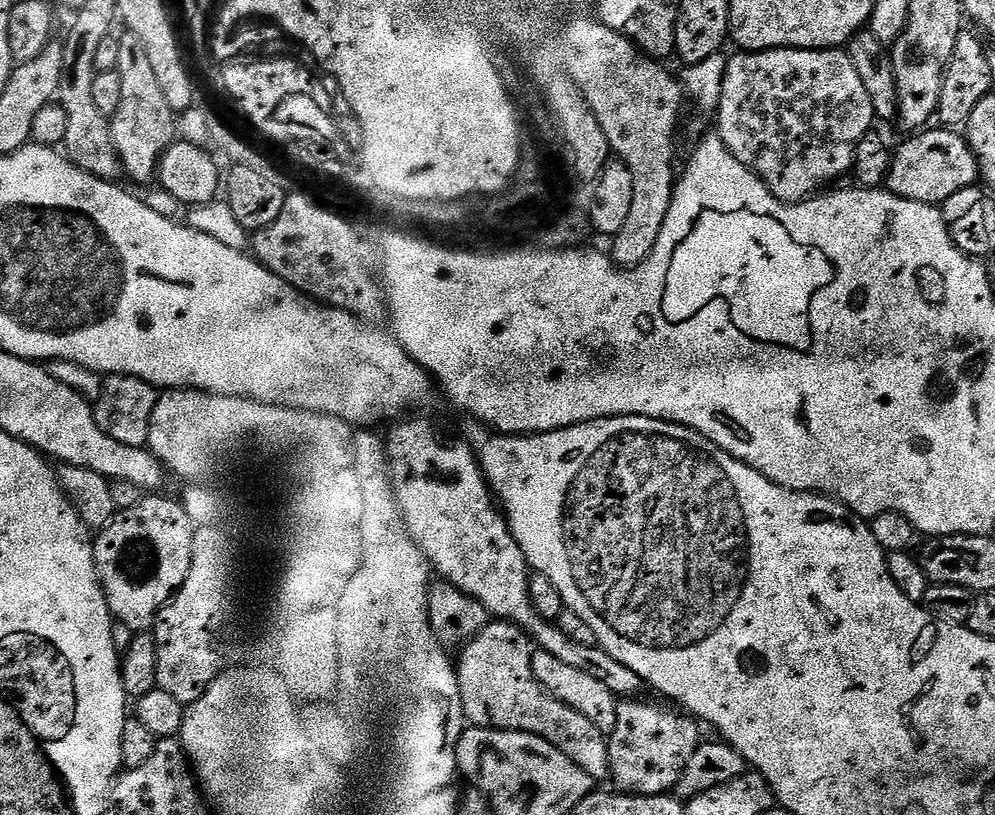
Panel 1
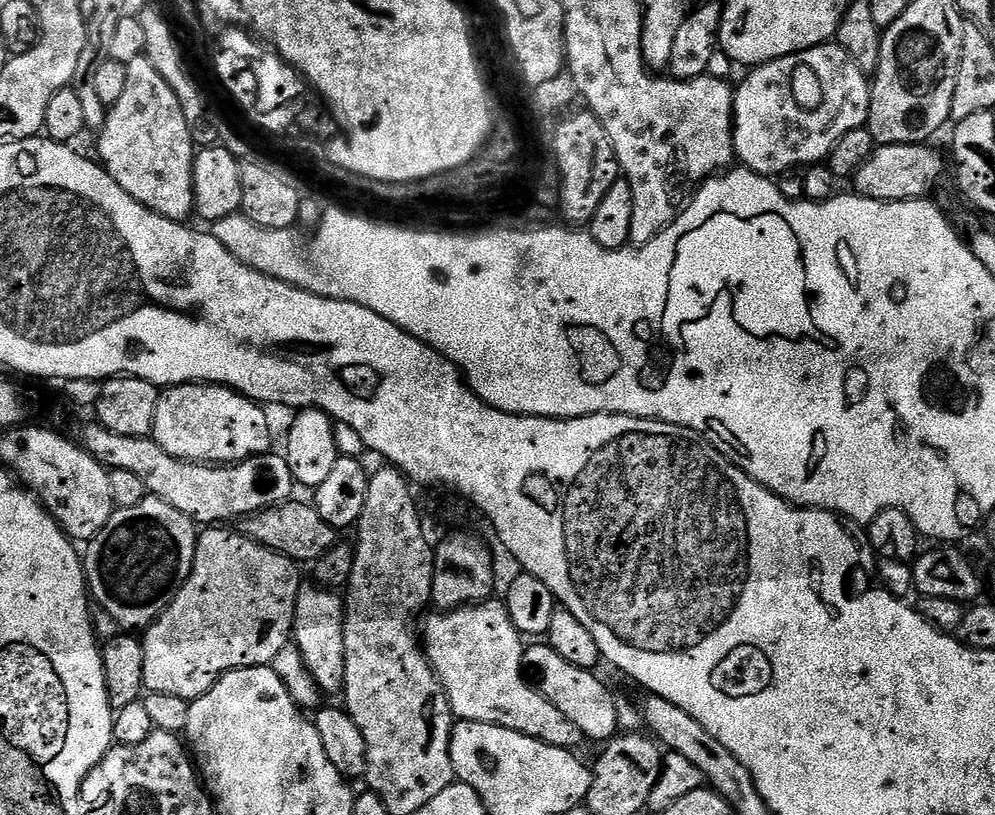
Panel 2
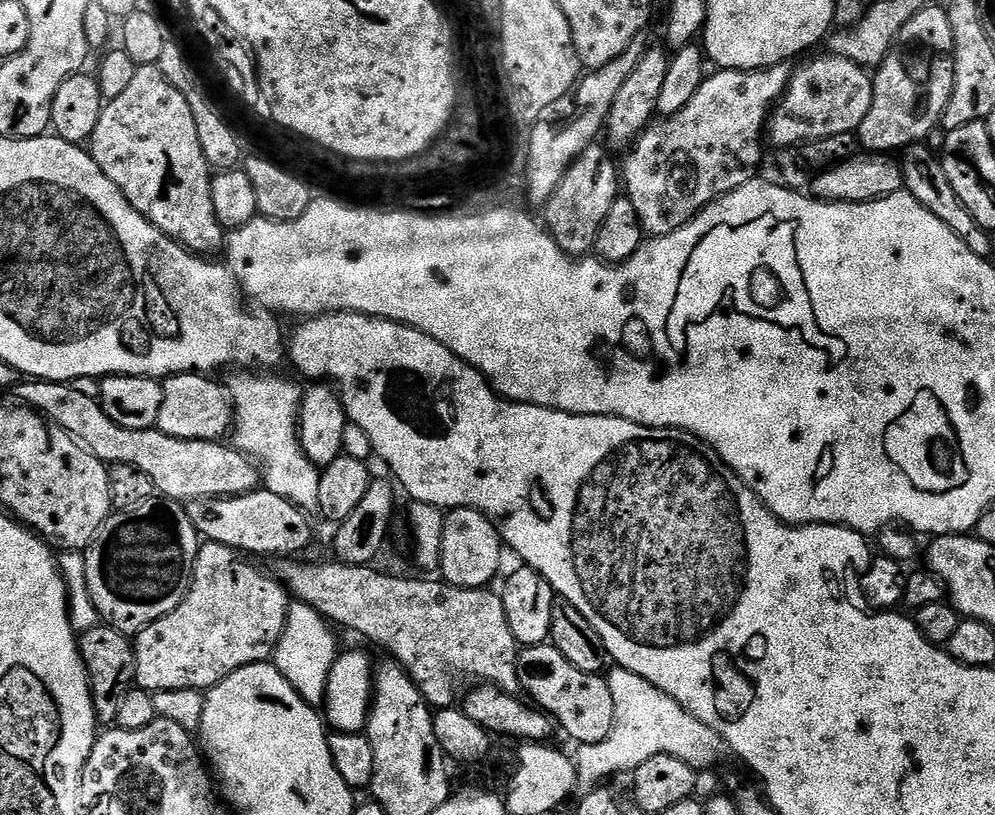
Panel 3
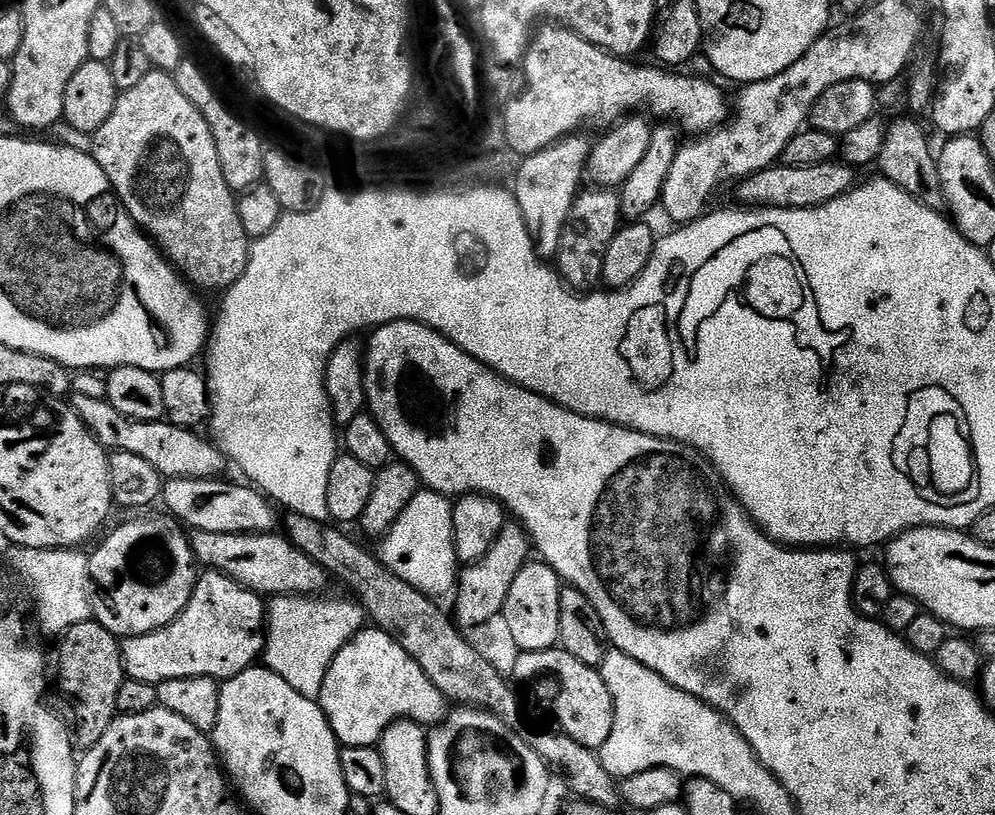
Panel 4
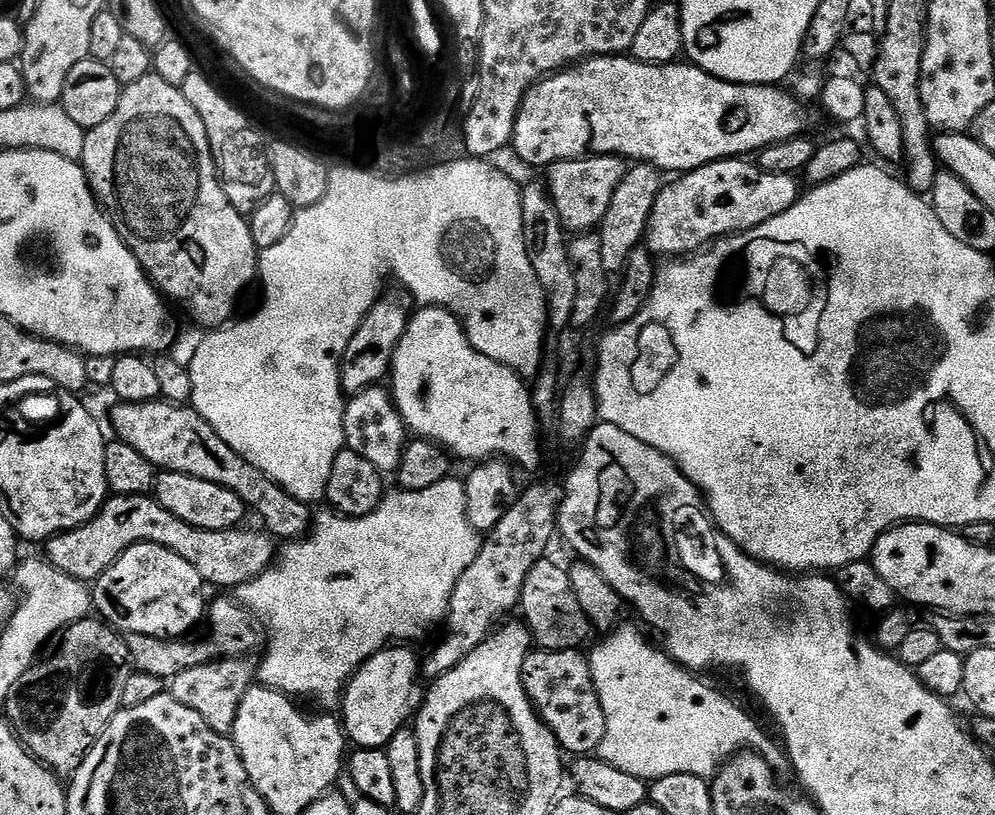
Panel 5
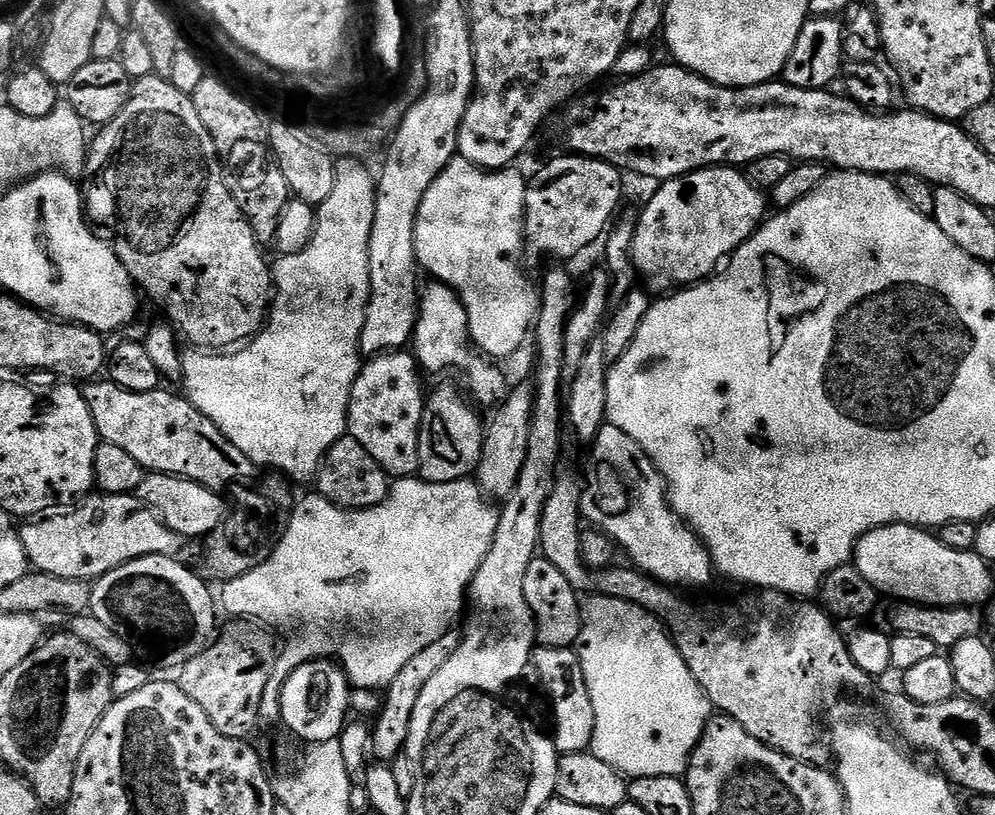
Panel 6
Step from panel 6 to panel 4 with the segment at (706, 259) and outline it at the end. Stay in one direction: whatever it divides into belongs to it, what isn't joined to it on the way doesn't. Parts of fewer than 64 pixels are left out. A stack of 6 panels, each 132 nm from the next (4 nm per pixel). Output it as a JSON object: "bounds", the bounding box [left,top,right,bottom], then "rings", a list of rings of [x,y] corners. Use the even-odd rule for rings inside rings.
{"bounds":[734,159,858,208],"rings":[[[839,159],[818,166],[786,166],[781,163],[739,181],[734,191],[741,205],[770,208],[817,208],[834,202],[834,198],[847,196],[858,183],[857,169]]]}

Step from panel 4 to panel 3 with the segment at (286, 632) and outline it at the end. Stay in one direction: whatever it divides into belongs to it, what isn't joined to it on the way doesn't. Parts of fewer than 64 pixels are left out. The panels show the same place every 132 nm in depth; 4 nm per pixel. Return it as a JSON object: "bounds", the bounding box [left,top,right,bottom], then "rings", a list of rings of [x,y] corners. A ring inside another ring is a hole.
{"bounds":[274,603,338,706],"rings":[[[293,603],[288,610],[286,626],[282,638],[276,644],[274,666],[294,686],[301,698],[313,706],[324,703],[326,682],[330,678],[330,670],[338,655],[336,636],[333,625],[325,620],[319,612],[314,611],[309,604]]]}

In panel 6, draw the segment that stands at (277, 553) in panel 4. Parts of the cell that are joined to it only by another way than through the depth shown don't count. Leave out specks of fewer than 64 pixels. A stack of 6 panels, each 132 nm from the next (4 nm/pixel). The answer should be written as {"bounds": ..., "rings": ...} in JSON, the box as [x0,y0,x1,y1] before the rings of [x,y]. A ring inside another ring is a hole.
{"bounds":[22,494,186,582],"rings":[[[92,494],[71,510],[44,514],[29,519],[25,524],[28,525],[22,528],[24,549],[29,565],[35,571],[89,582],[95,582],[110,570],[143,556],[179,557],[186,544],[185,537],[170,530],[170,526],[166,526],[136,494]]]}

